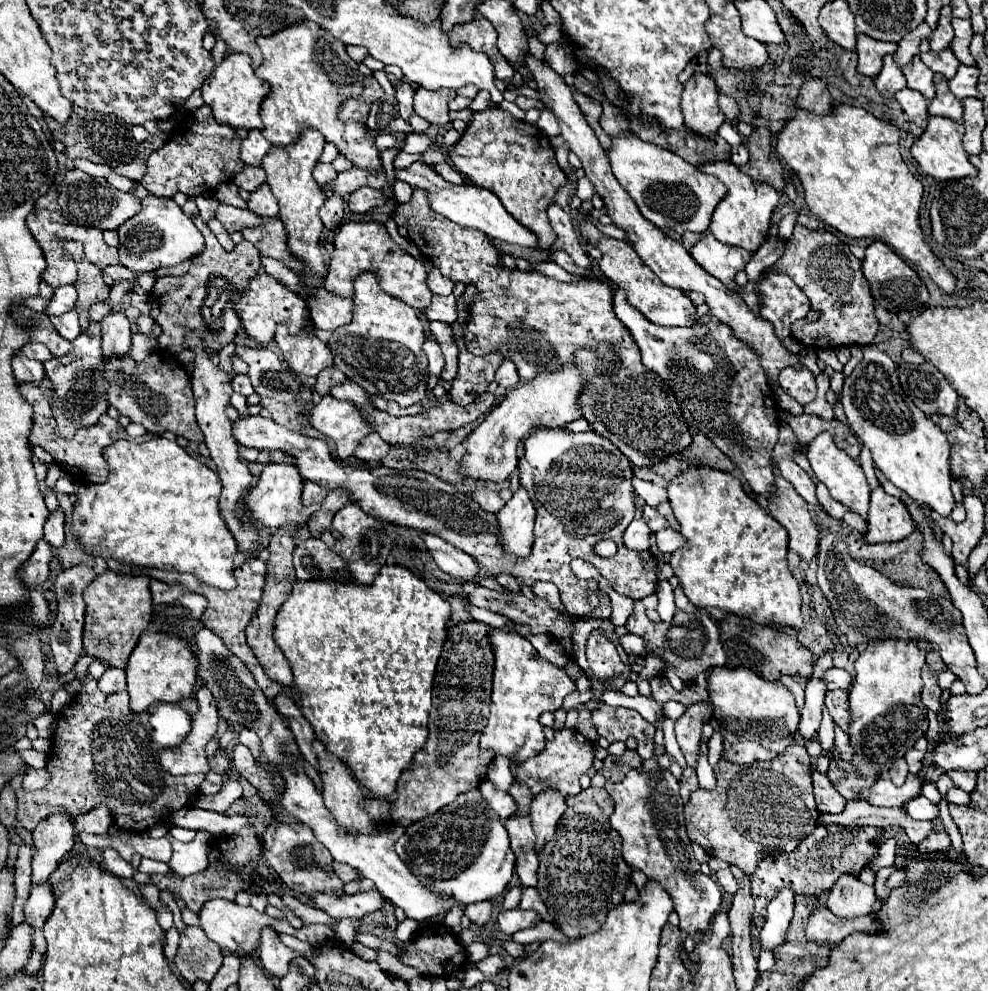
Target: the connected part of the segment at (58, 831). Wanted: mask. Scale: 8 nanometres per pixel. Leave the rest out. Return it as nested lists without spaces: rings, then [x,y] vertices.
[[[51,814],[41,820],[33,830],[33,842],[37,854],[33,856],[33,882],[45,882],[61,858],[73,850],[75,828],[73,820],[67,814]]]

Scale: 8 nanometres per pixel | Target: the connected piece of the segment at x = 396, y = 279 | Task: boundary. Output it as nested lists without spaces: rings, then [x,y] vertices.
[[[347,222],[343,224],[333,240],[335,252],[329,260],[329,272],[325,278],[325,288],[341,298],[353,296],[353,280],[363,272],[373,272],[389,296],[409,304],[411,308],[423,312],[431,302],[431,290],[427,288],[427,270],[421,260],[399,250],[399,246],[389,238],[387,228],[379,222]]]

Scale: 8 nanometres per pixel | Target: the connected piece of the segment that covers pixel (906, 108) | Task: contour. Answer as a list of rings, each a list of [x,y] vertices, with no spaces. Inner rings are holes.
[[[903,88],[901,92],[897,92],[895,100],[899,100],[903,112],[909,116],[911,134],[915,138],[919,138],[923,134],[923,130],[927,128],[927,120],[929,120],[927,104],[929,104],[929,100],[925,100],[917,90],[911,90],[911,88]]]

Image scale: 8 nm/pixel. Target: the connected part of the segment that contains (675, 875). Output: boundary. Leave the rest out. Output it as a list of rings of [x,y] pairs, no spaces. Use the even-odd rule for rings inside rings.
[[[655,758],[643,762],[641,770],[631,770],[623,782],[607,784],[609,796],[615,802],[615,812],[611,814],[611,828],[623,838],[623,858],[625,862],[641,870],[651,882],[657,882],[675,904],[679,914],[681,948],[687,936],[697,942],[709,930],[713,916],[721,904],[721,890],[713,878],[701,872],[699,862],[693,856],[691,842],[683,824],[683,800],[679,796],[679,782],[669,770],[659,768]]]

